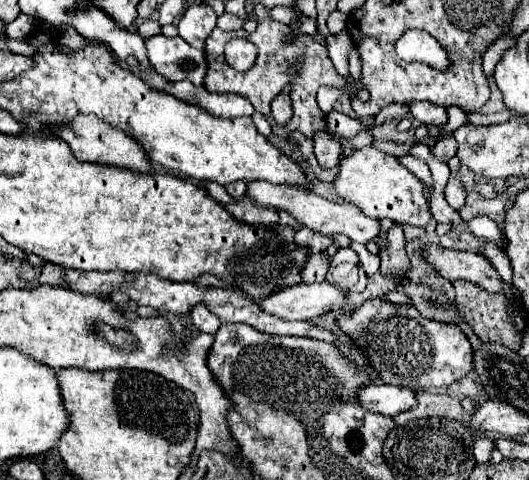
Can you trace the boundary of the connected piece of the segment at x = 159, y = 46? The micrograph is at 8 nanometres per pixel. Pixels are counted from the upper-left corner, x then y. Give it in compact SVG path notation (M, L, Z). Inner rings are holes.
M162 34L148 38L146 50L152 66L164 78L170 78L172 82L188 80L194 86L204 84L204 76L208 70L204 50L192 48L180 36L166 38Z

